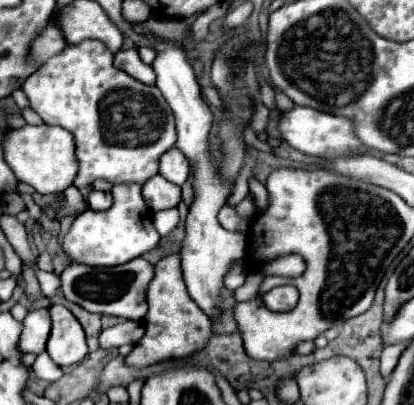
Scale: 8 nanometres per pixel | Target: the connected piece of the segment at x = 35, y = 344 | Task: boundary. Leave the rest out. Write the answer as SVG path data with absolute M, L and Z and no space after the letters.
M37 309L31 311L25 319L23 319L23 333L19 337L17 349L21 355L27 353L43 353L45 351L45 343L49 339L49 331L51 331L51 319L47 309Z

